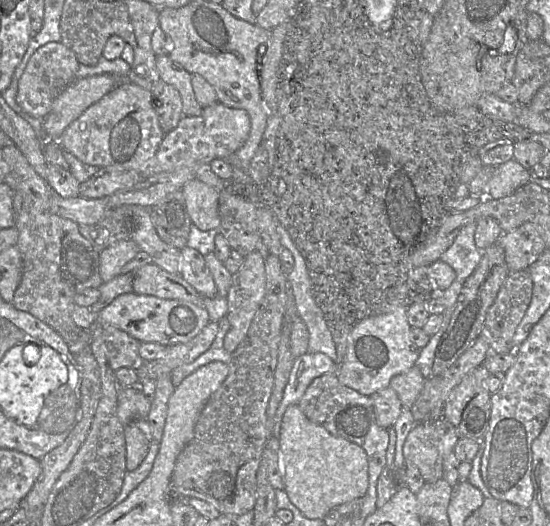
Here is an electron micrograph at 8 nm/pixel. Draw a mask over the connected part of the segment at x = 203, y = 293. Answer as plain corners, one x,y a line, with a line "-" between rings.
188,246
181,251
180,275
201,297
214,298
218,295
213,276
206,264
205,257
196,249

